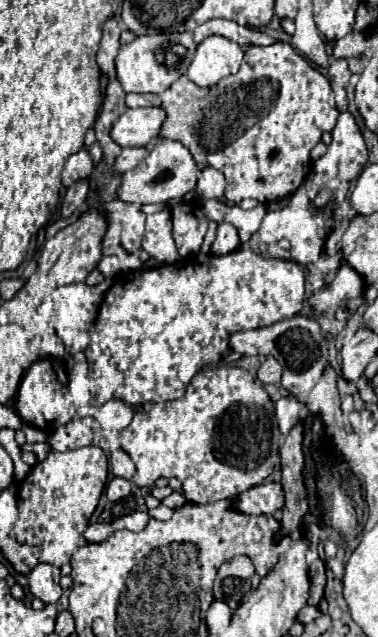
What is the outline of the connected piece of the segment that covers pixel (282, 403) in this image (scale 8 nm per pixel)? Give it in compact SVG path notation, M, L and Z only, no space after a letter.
M286 396L276 402L276 418L278 418L282 434L286 434L294 424L298 424L302 408L304 404L298 402L294 396Z

